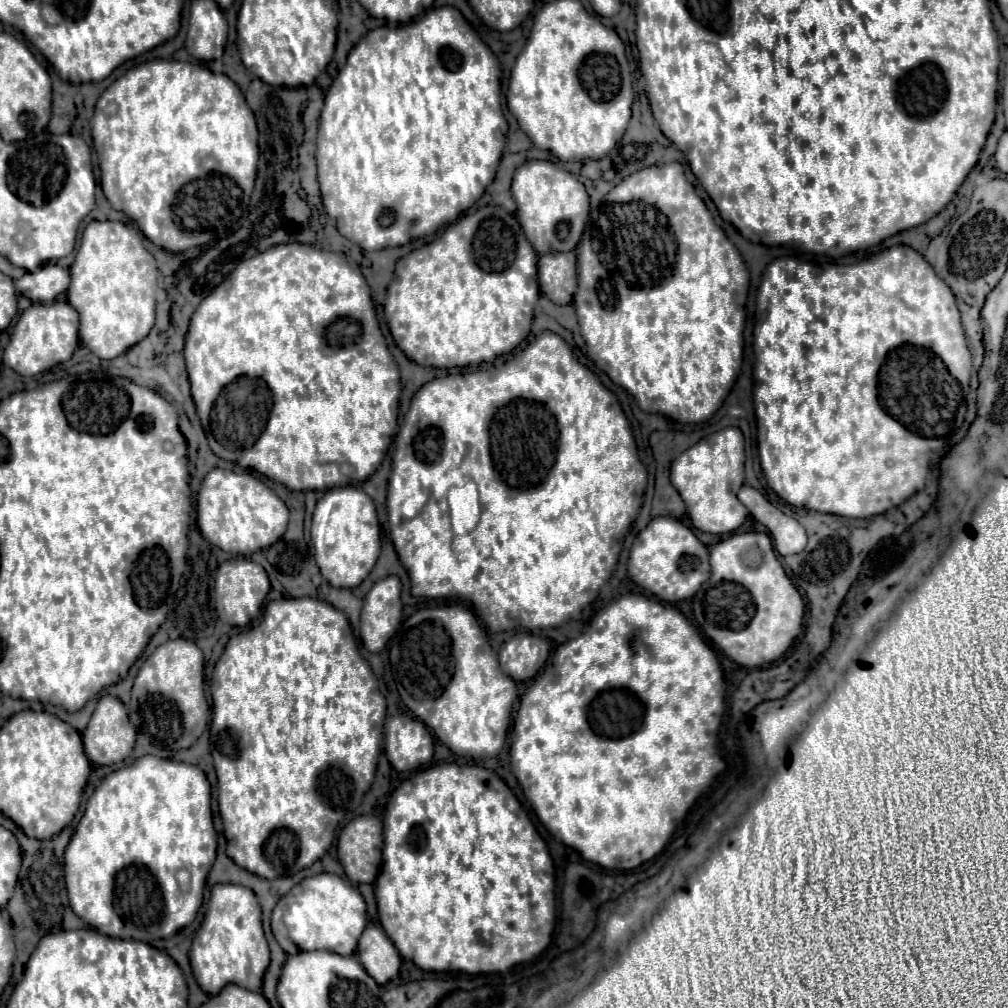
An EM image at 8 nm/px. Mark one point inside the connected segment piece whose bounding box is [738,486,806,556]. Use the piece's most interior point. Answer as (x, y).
(789, 537)

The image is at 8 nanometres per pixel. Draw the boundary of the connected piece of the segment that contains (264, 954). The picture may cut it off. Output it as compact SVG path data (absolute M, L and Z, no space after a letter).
M216 884L204 922L192 942L190 964L204 992L218 994L226 984L238 984L246 990L260 992L264 972L270 964L268 942L262 932L260 904L256 894L240 884Z

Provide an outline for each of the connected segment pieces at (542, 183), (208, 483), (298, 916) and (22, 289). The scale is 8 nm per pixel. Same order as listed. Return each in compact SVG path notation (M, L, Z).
M532 160L516 168L512 194L518 204L516 218L538 254L570 252L576 248L590 214L590 198L574 174L548 160Z
M214 468L202 480L202 488L196 498L198 528L202 536L224 552L252 556L254 552L272 546L288 524L286 504L252 474L236 474L232 470Z
M322 872L304 878L290 892L280 898L272 912L272 932L286 954L296 954L298 950L330 950L350 956L356 952L358 938L366 928L366 902L350 880Z
M44 264L38 272L26 272L14 282L18 294L30 298L32 302L54 302L56 296L66 292L70 284L70 274L58 264Z

